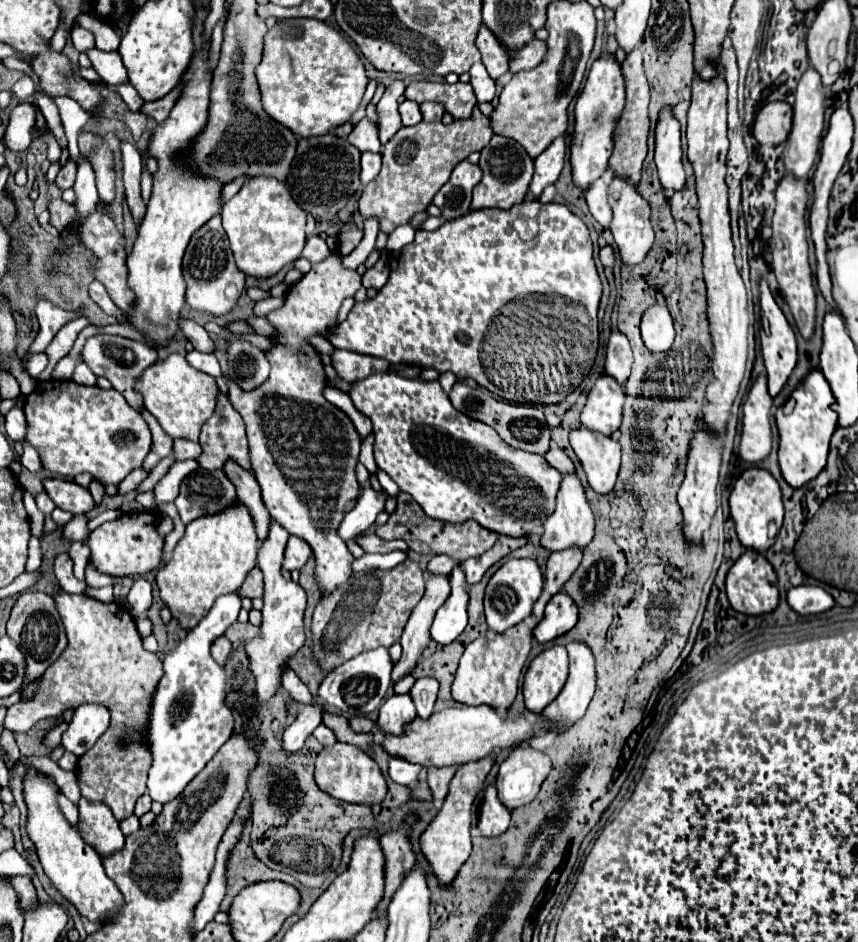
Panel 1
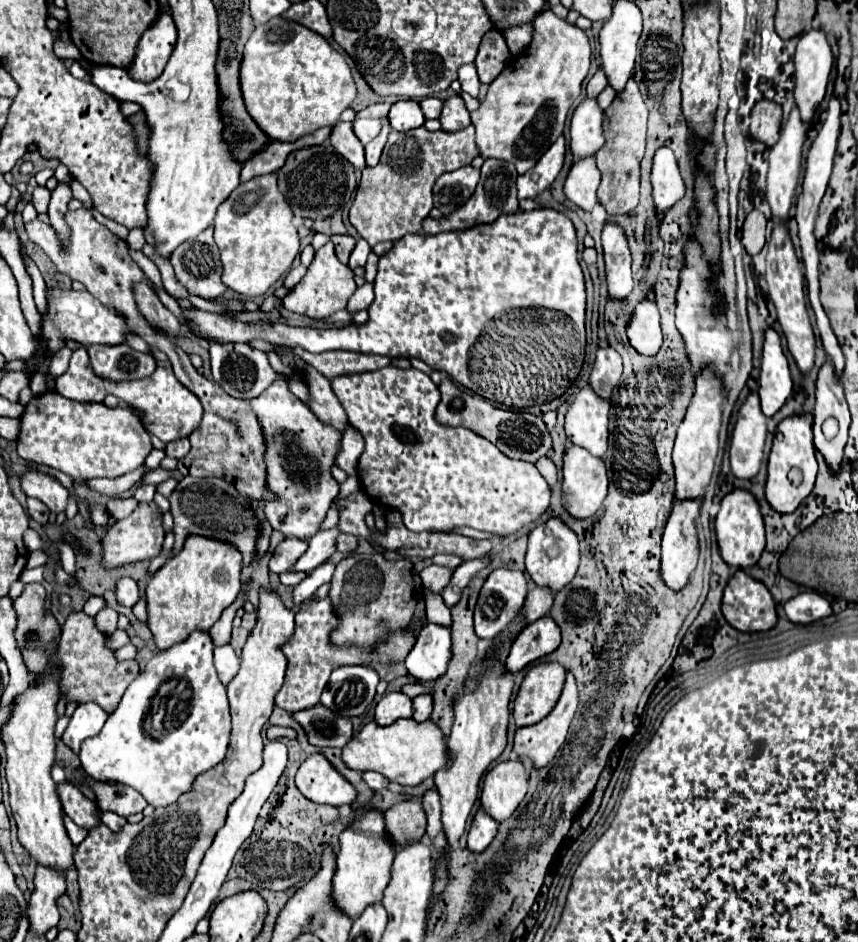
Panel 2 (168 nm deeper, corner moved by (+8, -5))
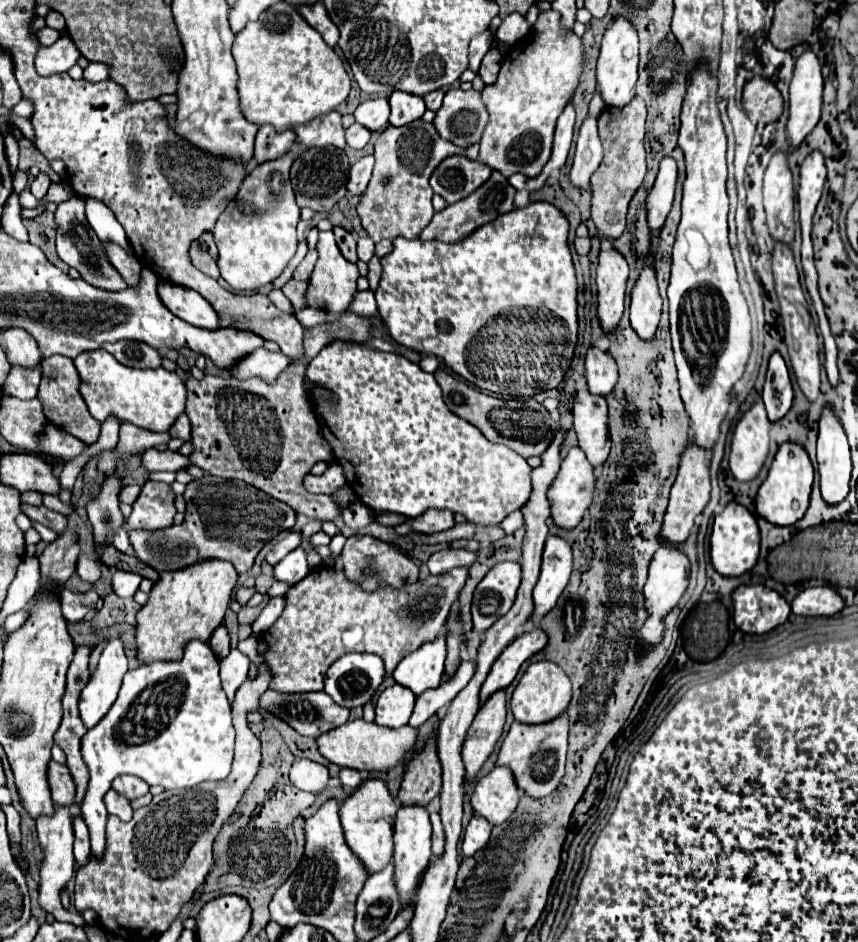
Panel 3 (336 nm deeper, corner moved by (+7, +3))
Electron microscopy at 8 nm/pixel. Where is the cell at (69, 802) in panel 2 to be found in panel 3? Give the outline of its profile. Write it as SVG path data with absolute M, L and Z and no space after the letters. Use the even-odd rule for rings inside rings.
M55 760L47 766L47 782L51 788L51 798L55 804L73 806L73 780L69 778L69 770Z

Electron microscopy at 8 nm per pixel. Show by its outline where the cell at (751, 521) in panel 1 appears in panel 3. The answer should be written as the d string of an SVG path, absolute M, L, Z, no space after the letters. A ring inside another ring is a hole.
M731 502L715 518L709 544L711 544L711 564L721 576L735 578L749 572L757 564L757 558L759 558L759 530L757 530L755 516L745 506Z

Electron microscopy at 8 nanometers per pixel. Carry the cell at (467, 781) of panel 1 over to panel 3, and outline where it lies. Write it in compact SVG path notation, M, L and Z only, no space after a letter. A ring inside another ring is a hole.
M505 692L493 694L477 712L469 734L465 738L463 746L463 762L467 768L467 778L465 778L465 788L473 780L473 776L479 772L483 762L489 758L493 752L497 740L501 738L505 726Z

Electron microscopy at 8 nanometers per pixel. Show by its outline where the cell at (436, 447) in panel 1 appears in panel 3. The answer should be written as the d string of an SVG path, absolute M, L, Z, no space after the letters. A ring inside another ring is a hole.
M331 342L307 364L305 382L333 392L335 404L323 396L311 394L313 412L323 438L333 450L335 462L343 468L347 484L375 516L391 512L415 518L429 508L447 508L463 514L469 522L495 526L529 500L531 466L527 460L509 446L489 442L473 424L455 416L445 406L433 374L423 372L405 356L387 354L363 344L359 346L357 342Z

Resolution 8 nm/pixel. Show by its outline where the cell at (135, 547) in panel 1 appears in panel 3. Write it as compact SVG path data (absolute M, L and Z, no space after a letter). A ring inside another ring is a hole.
M147 480L125 526L129 530L163 530L173 524L175 514L177 508L173 488L165 482Z

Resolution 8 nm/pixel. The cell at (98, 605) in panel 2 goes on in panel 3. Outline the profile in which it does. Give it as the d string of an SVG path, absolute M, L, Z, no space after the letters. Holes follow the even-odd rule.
M61 588L59 592L59 598L61 598L61 608L63 608L63 616L67 622L79 622L83 620L83 616L95 608L99 596L97 592L89 590L89 592L71 592L67 588Z

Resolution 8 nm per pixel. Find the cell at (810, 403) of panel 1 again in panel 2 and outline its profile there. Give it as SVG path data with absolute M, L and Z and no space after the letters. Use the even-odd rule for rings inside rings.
M810 412L788 416L788 418L784 418L778 424L778 430L776 430L776 436L774 436L774 444L772 444L772 452L770 452L770 458L768 458L768 482L766 482L766 498L772 504L772 508L778 510L778 512L796 510L798 504L814 488L818 462L816 462L816 446L814 446L812 424L814 424L814 416ZM792 466L798 466L804 472L804 478L802 478L800 486L792 486L792 482L788 480L788 470Z

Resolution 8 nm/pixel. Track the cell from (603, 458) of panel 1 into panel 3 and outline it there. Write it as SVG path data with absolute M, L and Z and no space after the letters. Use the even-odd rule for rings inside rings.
M575 446L575 448L569 450L565 460L561 462L557 478L553 480L553 484L549 486L549 492L547 492L547 500L551 504L551 518L553 518L553 522L559 528L565 528L565 530L575 528L581 522L585 510L589 508L589 504L593 500L593 490L595 490L593 466L589 466L589 460L585 458L583 450L579 446Z

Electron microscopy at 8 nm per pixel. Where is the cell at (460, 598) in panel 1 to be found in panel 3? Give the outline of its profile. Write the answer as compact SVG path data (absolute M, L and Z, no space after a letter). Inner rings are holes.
M439 636L435 642L423 644L419 650L409 654L393 672L397 684L409 688L415 696L421 696L425 690L437 688L443 676L445 662L445 638Z

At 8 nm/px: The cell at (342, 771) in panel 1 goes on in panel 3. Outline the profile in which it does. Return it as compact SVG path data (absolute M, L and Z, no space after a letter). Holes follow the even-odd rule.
M299 758L293 762L289 778L291 778L291 784L295 788L319 794L321 790L327 788L329 770L323 764L317 764L317 762L307 760L307 758Z

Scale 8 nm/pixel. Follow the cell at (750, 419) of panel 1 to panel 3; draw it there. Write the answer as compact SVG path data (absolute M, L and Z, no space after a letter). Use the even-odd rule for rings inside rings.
M761 400L739 420L733 432L729 456L729 466L737 480L749 482L761 472L769 454L769 428L771 422Z

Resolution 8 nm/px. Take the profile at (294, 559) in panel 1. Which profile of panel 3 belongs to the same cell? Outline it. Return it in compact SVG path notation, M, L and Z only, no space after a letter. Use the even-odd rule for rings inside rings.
M289 532L289 536L287 538L283 538L283 540L279 540L275 546L273 546L273 550L267 554L267 562L271 564L271 566L275 566L279 560L283 560L291 550L295 550L297 546L299 546L299 542L301 542L301 538L299 538L299 534L295 534L295 532Z

